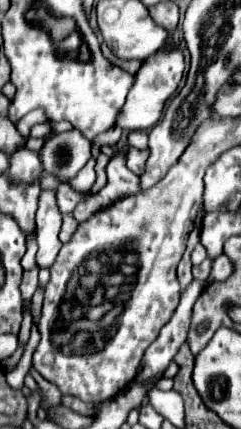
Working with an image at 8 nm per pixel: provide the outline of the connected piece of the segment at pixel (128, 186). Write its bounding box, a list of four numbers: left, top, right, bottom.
[73,151,141,223]

